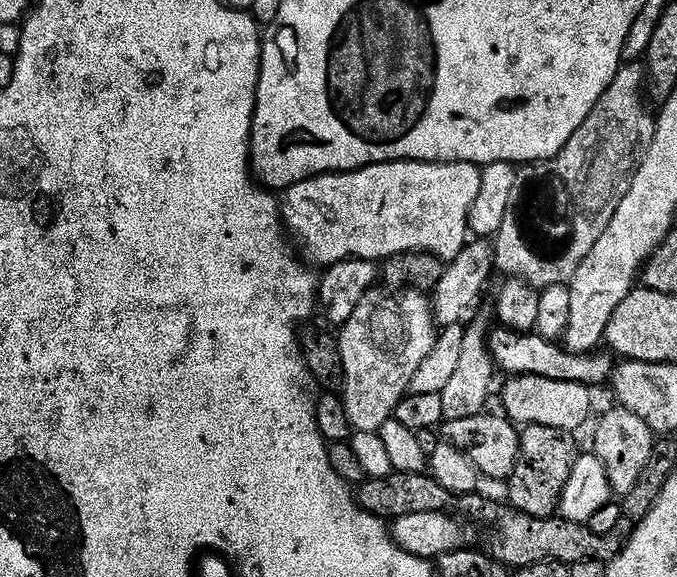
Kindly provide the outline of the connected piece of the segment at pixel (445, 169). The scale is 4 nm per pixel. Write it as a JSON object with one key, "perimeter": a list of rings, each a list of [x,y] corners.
{"perimeter":[[[392,160],[388,164],[375,164],[360,168],[357,172],[330,172],[326,176],[315,176],[309,180],[303,180],[287,189],[282,196],[282,220],[298,248],[298,243],[300,243],[299,251],[301,253],[304,251],[313,265],[331,266],[350,259],[383,262],[403,252],[429,252],[431,256],[437,256],[439,260],[451,262],[454,258],[458,258],[458,254],[470,240],[468,215],[470,206],[474,206],[474,198],[478,198],[478,186],[482,186],[480,174],[481,169],[474,164],[424,164],[420,160]]]}

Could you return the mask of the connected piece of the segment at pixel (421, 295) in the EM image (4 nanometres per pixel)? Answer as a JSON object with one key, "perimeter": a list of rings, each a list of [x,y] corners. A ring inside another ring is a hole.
{"perimeter":[[[379,290],[367,292],[362,302],[354,306],[354,314],[350,314],[350,318],[338,332],[338,343],[344,367],[342,395],[346,406],[346,416],[350,418],[353,429],[358,432],[379,432],[380,427],[387,420],[395,417],[396,408],[408,392],[410,378],[414,378],[414,373],[418,371],[418,366],[422,366],[426,354],[434,350],[438,335],[432,301],[423,291],[400,290],[395,294],[384,292],[379,292]]]}

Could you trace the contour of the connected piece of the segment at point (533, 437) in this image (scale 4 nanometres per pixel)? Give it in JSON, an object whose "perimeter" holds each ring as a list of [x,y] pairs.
{"perimeter":[[[527,425],[520,433],[520,453],[512,475],[506,481],[511,507],[517,512],[543,520],[555,517],[560,507],[562,490],[570,482],[570,470],[578,455],[577,437],[554,426]]]}

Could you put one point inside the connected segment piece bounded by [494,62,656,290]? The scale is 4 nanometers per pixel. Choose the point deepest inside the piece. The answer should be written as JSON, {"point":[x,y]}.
{"point":[564,204]}

